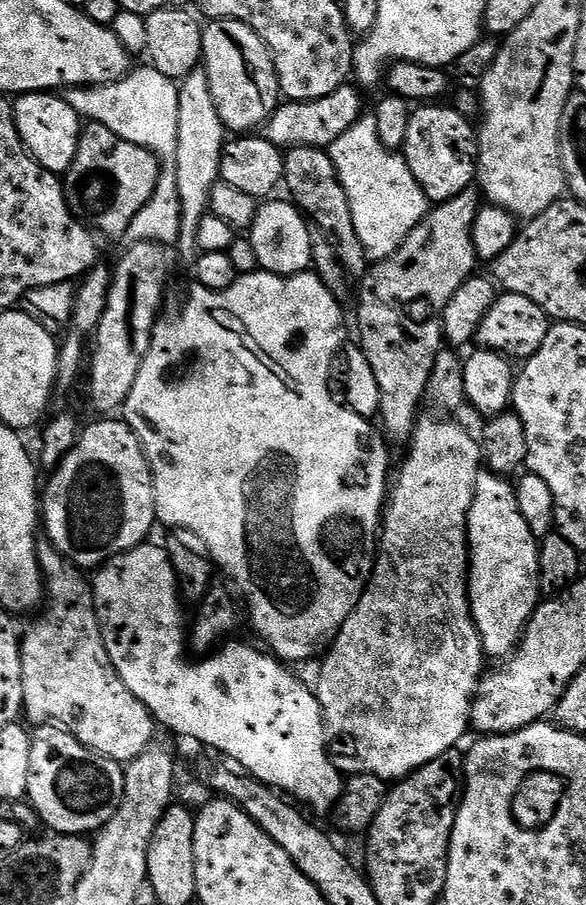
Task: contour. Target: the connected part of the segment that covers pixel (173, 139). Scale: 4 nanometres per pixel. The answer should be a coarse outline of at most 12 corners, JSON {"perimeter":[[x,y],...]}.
{"perimeter":[[135,67],[58,95],[161,160],[155,194],[120,240],[175,245],[179,85]]}

